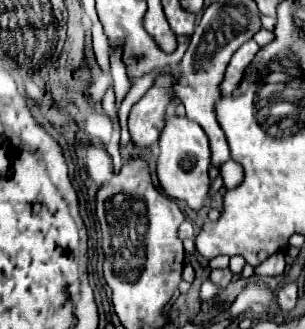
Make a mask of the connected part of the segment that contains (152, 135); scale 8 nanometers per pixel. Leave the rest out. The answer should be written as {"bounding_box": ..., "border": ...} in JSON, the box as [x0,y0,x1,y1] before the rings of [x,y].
{"bounding_box":[128,73,172,149],"border":[[[168,73],[160,75],[148,93],[130,109],[128,131],[130,141],[136,149],[148,149],[158,141],[158,135],[164,127],[164,113],[168,109],[172,79]]]}

